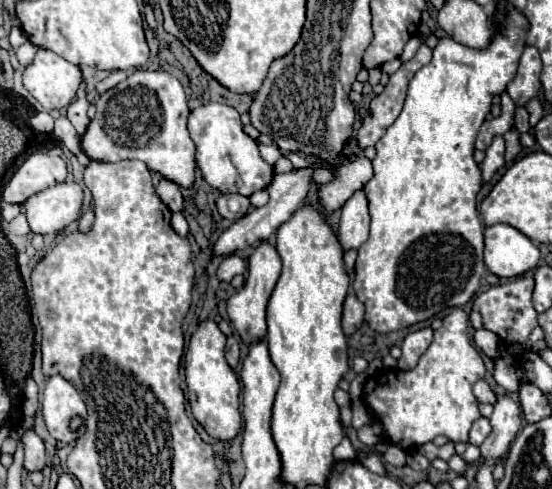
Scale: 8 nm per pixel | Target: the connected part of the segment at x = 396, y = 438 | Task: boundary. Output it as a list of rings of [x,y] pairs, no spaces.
[[[454,307],[444,325],[434,331],[434,341],[422,353],[412,371],[380,371],[368,377],[364,385],[364,401],[382,421],[386,435],[394,445],[410,451],[418,445],[446,435],[452,441],[468,443],[472,423],[480,417],[472,385],[484,379],[484,361],[470,341],[470,319],[460,307]]]

